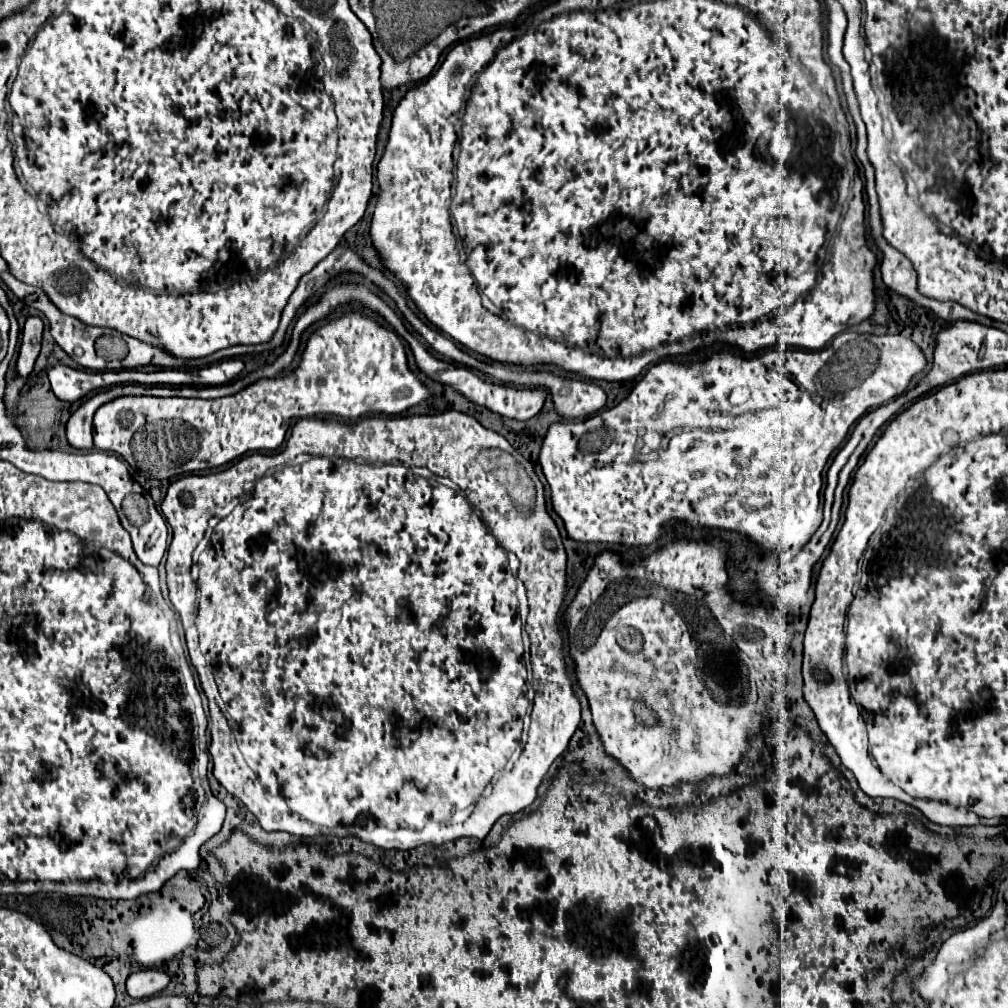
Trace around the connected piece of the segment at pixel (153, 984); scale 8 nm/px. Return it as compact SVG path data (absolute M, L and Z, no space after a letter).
M144 969L144 971L132 973L128 977L126 991L134 999L146 999L146 997L152 997L152 995L160 993L162 989L166 989L168 983L170 983L170 977L164 971Z

